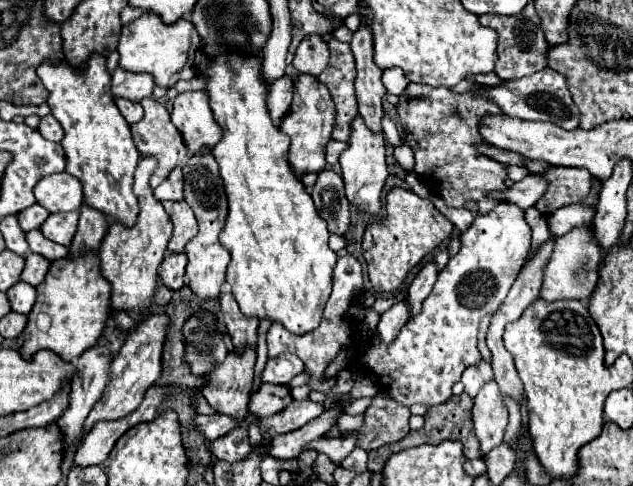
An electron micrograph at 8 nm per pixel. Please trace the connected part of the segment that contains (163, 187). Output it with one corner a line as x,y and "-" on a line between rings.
175,167
169,177
157,187
153,189
157,199
173,199
173,201
181,201
183,199
183,175
181,175
181,167

